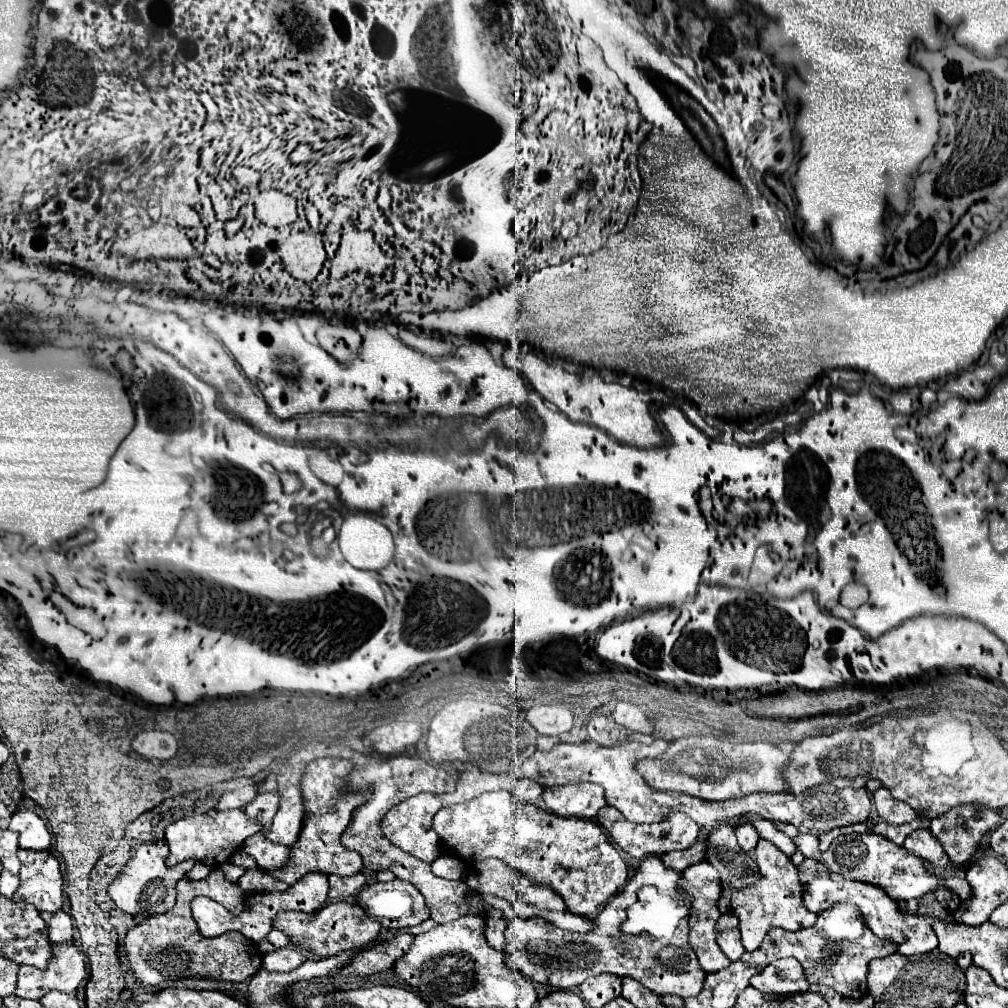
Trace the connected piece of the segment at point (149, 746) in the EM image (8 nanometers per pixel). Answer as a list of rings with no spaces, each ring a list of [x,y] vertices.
[[[144,730],[134,736],[130,746],[140,756],[150,760],[170,760],[178,750],[176,738],[170,732],[162,732],[162,730]]]

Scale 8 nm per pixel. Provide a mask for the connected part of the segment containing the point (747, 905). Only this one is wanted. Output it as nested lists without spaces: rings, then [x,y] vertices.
[[[760,840],[756,846],[756,864],[762,872],[758,884],[754,884],[752,888],[744,888],[732,896],[732,912],[738,916],[746,952],[756,950],[770,928],[800,930],[816,922],[816,914],[808,912],[804,904],[800,904],[800,882],[796,876],[796,866],[782,850],[778,850],[768,840]]]

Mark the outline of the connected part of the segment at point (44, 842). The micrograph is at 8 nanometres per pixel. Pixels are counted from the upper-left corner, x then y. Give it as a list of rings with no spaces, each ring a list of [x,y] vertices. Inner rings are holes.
[[[18,810],[12,814],[8,824],[12,832],[20,836],[20,848],[24,850],[48,850],[52,836],[46,828],[46,822],[34,810]]]

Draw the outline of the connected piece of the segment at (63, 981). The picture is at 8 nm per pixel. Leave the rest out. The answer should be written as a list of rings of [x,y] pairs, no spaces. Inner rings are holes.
[[[62,942],[52,946],[52,960],[46,970],[36,970],[30,966],[20,966],[18,986],[14,990],[20,998],[40,1000],[46,992],[76,992],[80,982],[86,976],[84,952],[80,952],[74,942]]]

